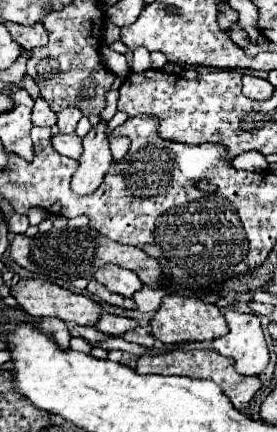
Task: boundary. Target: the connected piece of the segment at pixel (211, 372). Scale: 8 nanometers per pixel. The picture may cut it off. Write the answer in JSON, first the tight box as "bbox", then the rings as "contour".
{"bbox":[135,350,261,410],"contour":[[[191,350],[191,352],[169,352],[163,356],[141,356],[135,368],[139,374],[175,374],[175,376],[189,376],[189,378],[205,378],[205,380],[213,380],[225,396],[229,396],[229,400],[233,402],[233,406],[237,410],[245,410],[251,402],[251,398],[257,394],[257,390],[261,388],[261,380],[259,376],[243,376],[237,374],[233,360],[225,358],[221,354],[217,354],[215,350]]]}

